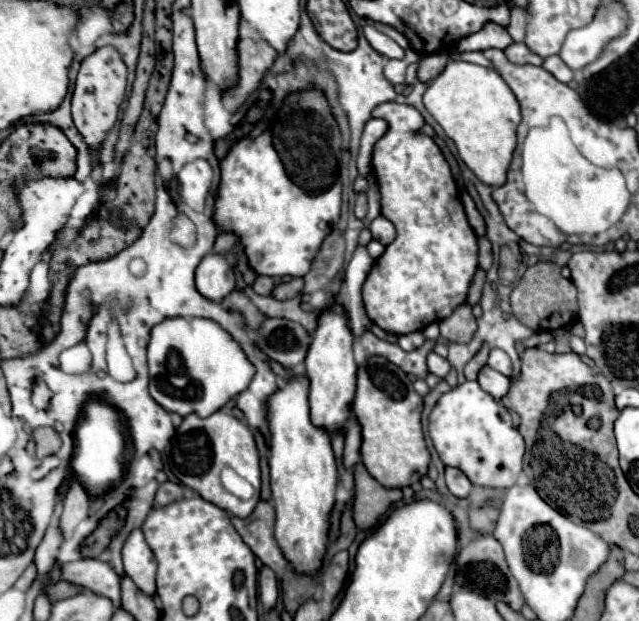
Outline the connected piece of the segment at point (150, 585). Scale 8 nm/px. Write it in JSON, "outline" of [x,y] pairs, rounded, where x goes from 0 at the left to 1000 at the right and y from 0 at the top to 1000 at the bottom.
{"outline":[[[219,852],[207,855],[207,862],[200,865],[191,884],[191,897],[194,897],[197,926],[213,939],[213,945],[228,958],[241,958],[244,955],[244,900]]]}

